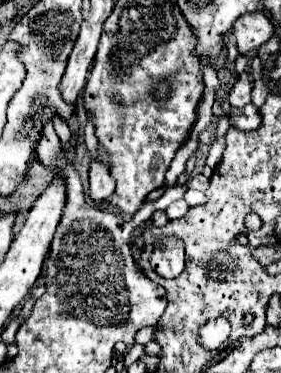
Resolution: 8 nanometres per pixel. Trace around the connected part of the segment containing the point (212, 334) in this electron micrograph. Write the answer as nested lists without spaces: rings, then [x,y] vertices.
[[[213,319],[206,323],[199,332],[199,342],[205,349],[217,349],[229,337],[231,327],[225,319]]]

